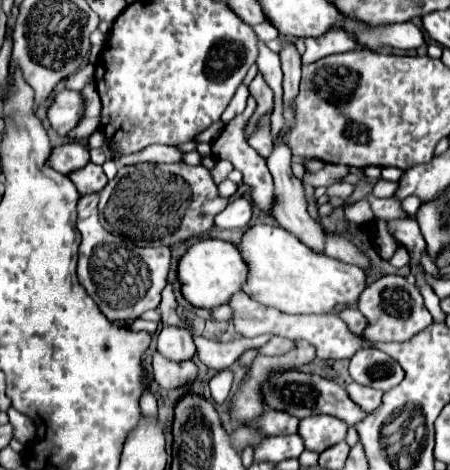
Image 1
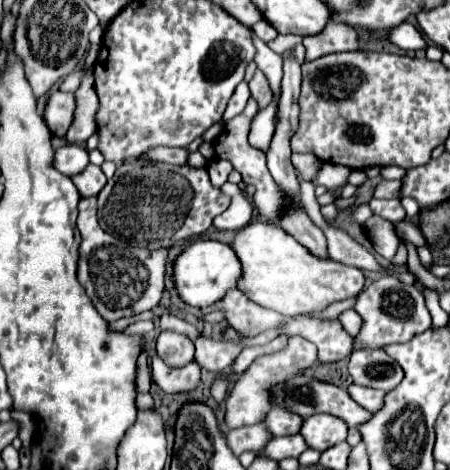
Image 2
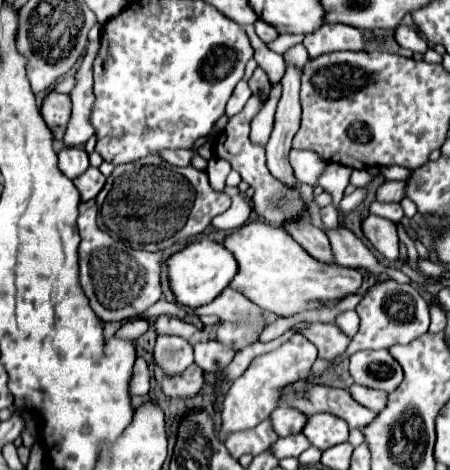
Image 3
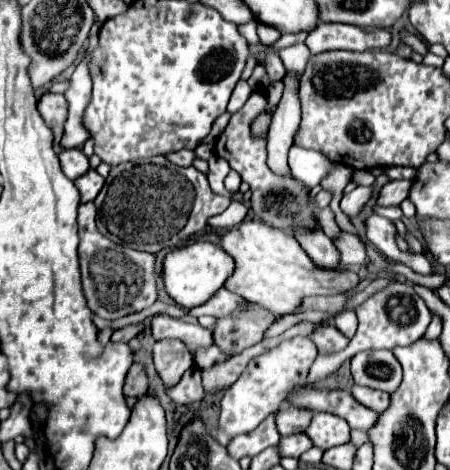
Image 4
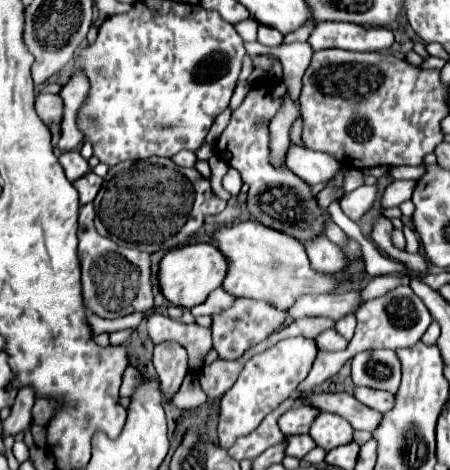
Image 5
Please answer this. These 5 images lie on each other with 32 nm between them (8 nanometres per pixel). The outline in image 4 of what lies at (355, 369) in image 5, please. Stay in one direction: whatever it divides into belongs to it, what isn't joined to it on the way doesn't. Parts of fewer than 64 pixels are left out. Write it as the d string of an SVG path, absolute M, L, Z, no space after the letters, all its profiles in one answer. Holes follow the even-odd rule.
M372 350L372 352L358 352L350 360L352 378L360 386L394 392L402 382L402 368L400 362L394 358L390 350Z

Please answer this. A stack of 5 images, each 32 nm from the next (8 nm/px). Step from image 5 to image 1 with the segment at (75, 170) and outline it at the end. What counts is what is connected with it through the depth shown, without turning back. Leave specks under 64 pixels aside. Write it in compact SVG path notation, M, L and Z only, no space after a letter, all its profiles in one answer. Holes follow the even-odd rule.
M66 142L62 146L52 148L46 164L62 174L70 174L72 170L84 168L90 162L88 148L82 142Z

